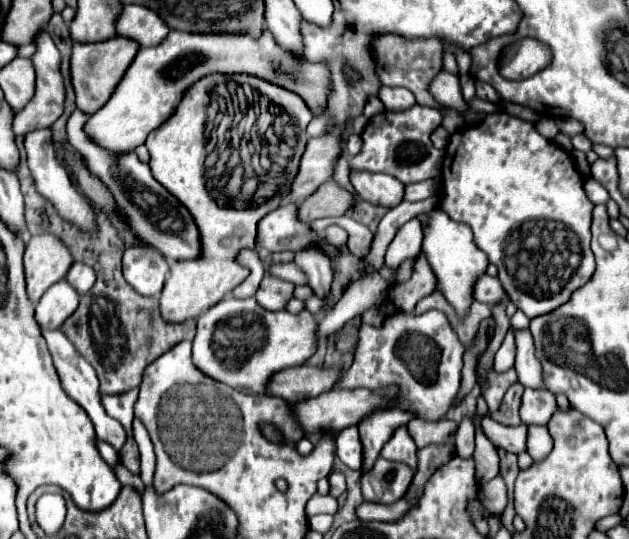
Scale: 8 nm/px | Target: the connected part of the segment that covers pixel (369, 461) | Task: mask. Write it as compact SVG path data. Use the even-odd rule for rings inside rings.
M377 409L377 413L369 413L369 417L361 421L361 425L357 425L363 441L363 457L365 457L363 471L375 463L381 447L393 435L393 429L397 429L397 425L405 425L413 417L415 417L413 413L399 411L399 409L389 409L389 413Z

